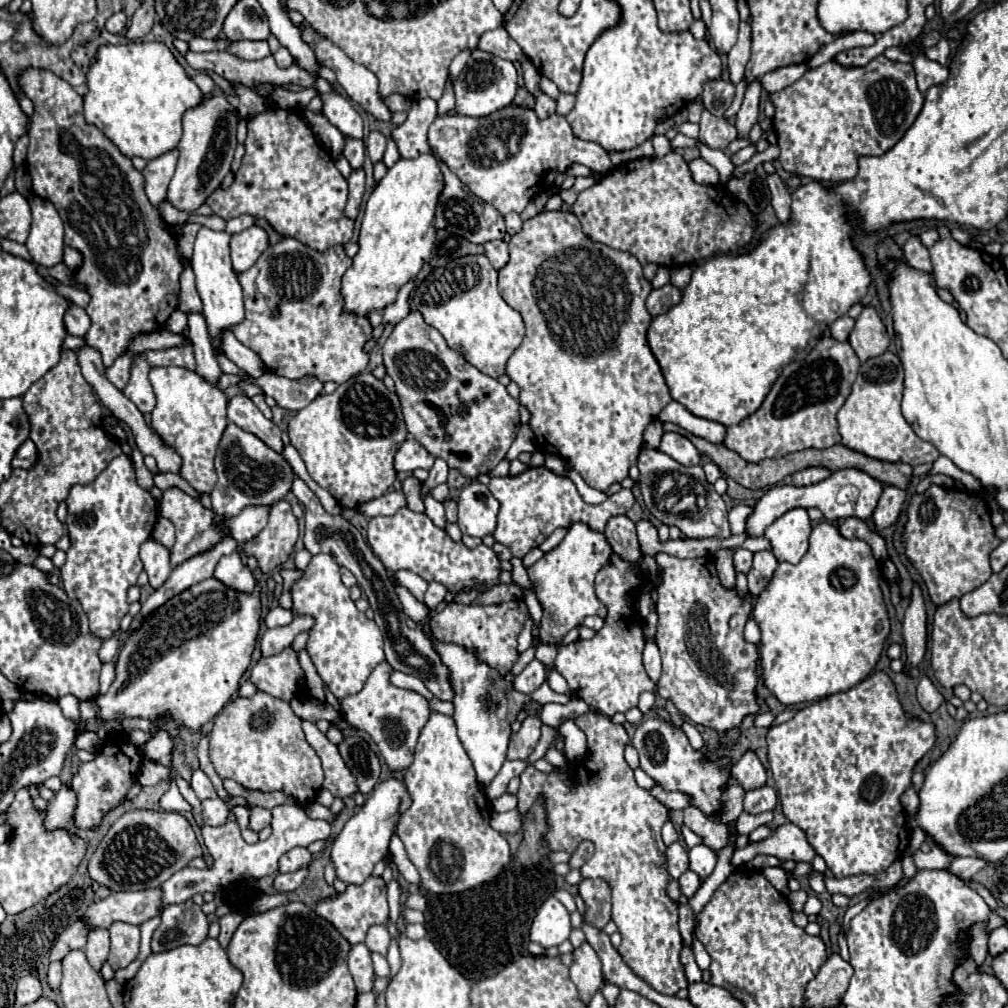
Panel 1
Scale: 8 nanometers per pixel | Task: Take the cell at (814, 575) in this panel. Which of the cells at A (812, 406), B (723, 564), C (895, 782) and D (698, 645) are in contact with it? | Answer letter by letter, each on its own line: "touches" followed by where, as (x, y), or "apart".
A: apart
B: apart
C: touches (835, 693)
D: touches (757, 662)

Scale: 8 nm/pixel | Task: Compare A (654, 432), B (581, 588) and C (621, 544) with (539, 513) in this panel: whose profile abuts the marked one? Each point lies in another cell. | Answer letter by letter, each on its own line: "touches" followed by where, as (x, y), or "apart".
A: apart
B: touches (586, 526)
C: touches (610, 518)

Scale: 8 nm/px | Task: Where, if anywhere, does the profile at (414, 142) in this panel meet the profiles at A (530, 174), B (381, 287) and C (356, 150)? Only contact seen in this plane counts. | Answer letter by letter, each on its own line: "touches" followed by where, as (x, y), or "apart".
A: touches (427, 135)
B: touches (417, 156)
C: apart

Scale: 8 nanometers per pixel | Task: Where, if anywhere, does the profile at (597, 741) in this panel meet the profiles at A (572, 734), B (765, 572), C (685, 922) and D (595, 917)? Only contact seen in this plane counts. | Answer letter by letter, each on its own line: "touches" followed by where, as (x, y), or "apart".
A: touches (586, 745)
B: apart
C: touches (678, 924)
D: touches (610, 891)

